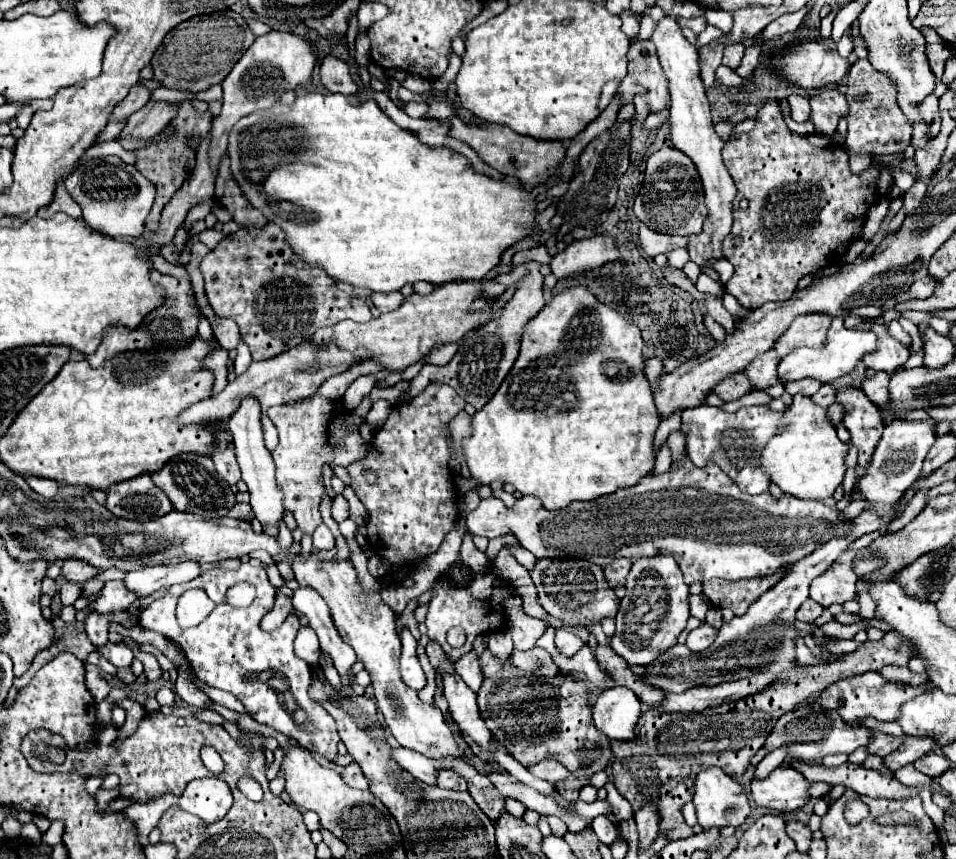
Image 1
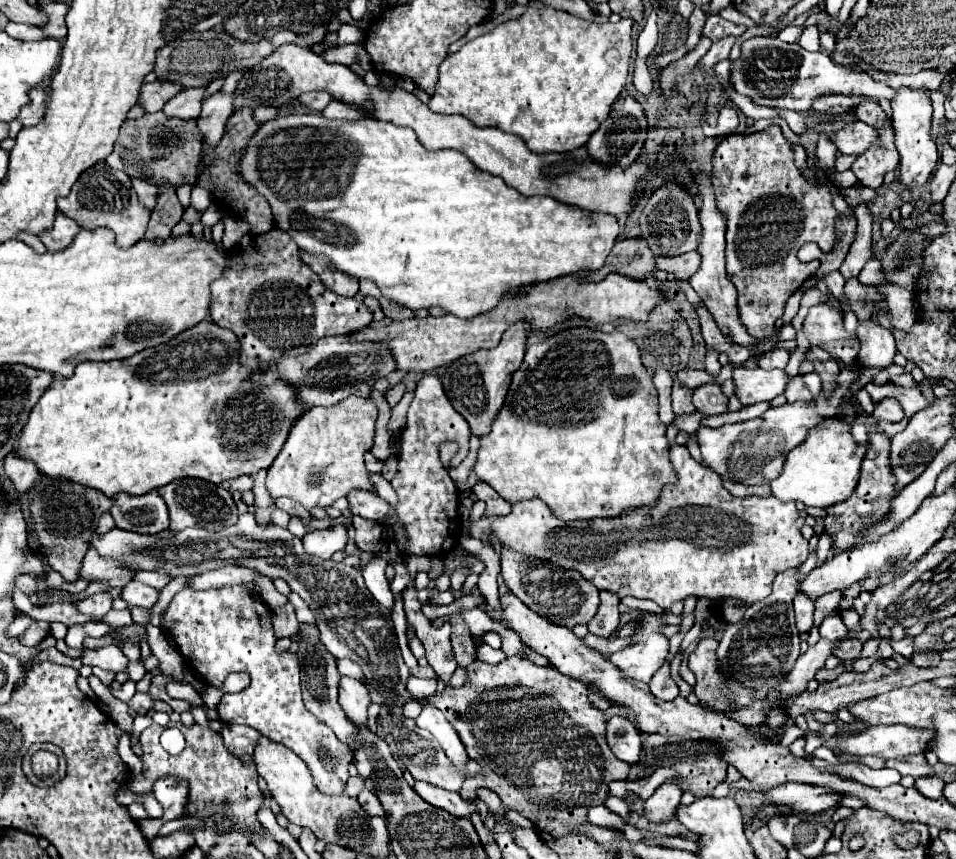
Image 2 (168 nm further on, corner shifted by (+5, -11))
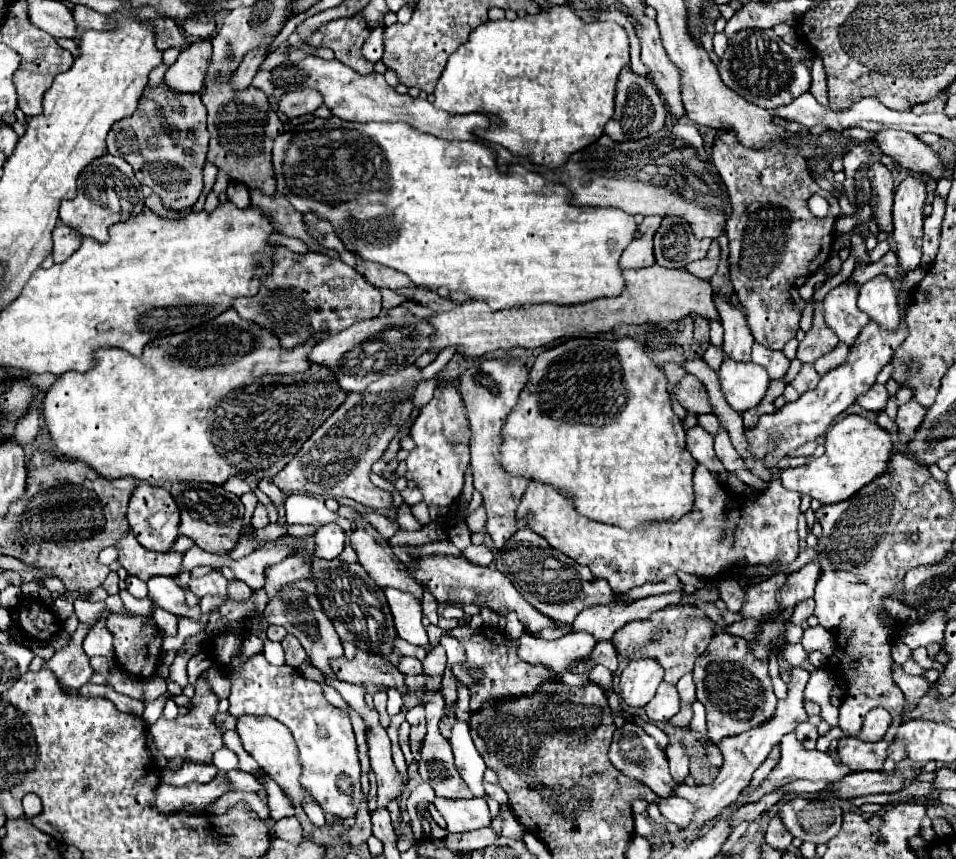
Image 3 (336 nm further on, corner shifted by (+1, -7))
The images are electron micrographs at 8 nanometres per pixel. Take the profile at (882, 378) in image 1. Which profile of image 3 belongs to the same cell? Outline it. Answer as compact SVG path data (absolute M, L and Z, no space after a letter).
M912 398L906 404L898 406L898 416L896 416L896 424L900 428L900 434L908 440L910 434L914 434L914 430L918 428L918 422L922 422L922 414L926 414L926 410Z

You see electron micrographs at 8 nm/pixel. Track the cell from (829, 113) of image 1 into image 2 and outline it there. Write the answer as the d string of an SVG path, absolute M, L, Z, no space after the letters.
M860 120L846 124L840 132L834 134L832 142L838 146L842 154L862 154L862 150L880 144L878 132Z

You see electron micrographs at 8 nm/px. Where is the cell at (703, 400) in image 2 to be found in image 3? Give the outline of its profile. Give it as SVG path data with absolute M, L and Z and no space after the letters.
M686 374L672 390L674 390L678 402L688 412L694 412L694 414L708 414L708 412L712 412L712 406L708 402L708 392L706 392L704 384L696 376Z

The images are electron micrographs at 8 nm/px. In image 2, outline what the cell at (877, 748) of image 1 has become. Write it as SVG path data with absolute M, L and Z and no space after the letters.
M916 754L916 756L906 756L906 758L898 758L898 760L888 760L886 762L888 768L898 770L902 776L936 776L936 770L932 766L928 766L924 754Z

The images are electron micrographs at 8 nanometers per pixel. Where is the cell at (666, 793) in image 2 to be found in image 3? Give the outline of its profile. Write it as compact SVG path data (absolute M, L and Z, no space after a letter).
M672 738L668 748L666 748L666 756L668 756L668 764L670 764L670 774L674 778L676 784L684 784L684 780L688 778L688 756L682 748L682 742Z

